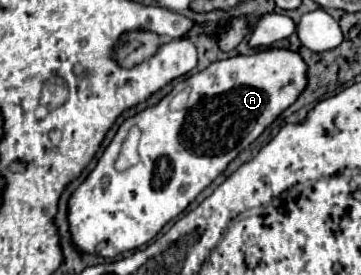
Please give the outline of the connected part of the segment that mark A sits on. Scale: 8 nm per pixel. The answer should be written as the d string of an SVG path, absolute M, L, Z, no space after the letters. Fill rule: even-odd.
M265 48L253 54L239 54L213 62L199 74L191 76L191 94L187 108L171 110L169 96L165 96L157 106L127 118L103 156L99 158L95 170L85 178L85 182L73 192L69 200L69 224L75 246L87 254L99 254L103 258L115 258L127 250L141 248L151 242L157 232L173 218L177 218L199 192L203 192L227 166L229 162L245 150L261 132L285 110L289 108L307 86L307 64L301 54L287 48ZM131 126L141 130L139 162L125 172L115 170L115 160L121 148L121 140L127 138ZM107 178L107 186L101 180Z

